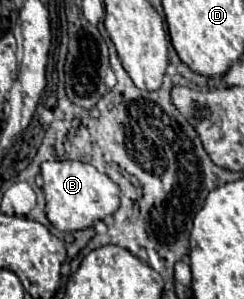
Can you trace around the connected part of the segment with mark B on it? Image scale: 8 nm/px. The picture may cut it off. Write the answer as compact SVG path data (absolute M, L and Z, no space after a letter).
M46 161L40 165L46 195L46 217L60 231L80 231L120 207L120 189L104 173L82 161Z

